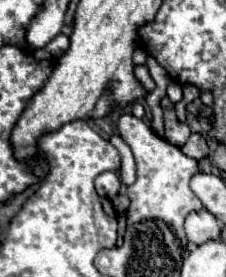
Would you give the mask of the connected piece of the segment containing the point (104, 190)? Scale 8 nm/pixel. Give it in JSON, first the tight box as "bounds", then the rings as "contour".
{"bounds":[95,172,121,200],"contour":[[[103,172],[103,174],[99,174],[99,176],[95,178],[95,188],[97,188],[97,192],[99,192],[101,196],[111,198],[111,200],[117,196],[119,186],[121,186],[121,182],[119,182],[119,176],[117,176],[115,172]]]}

